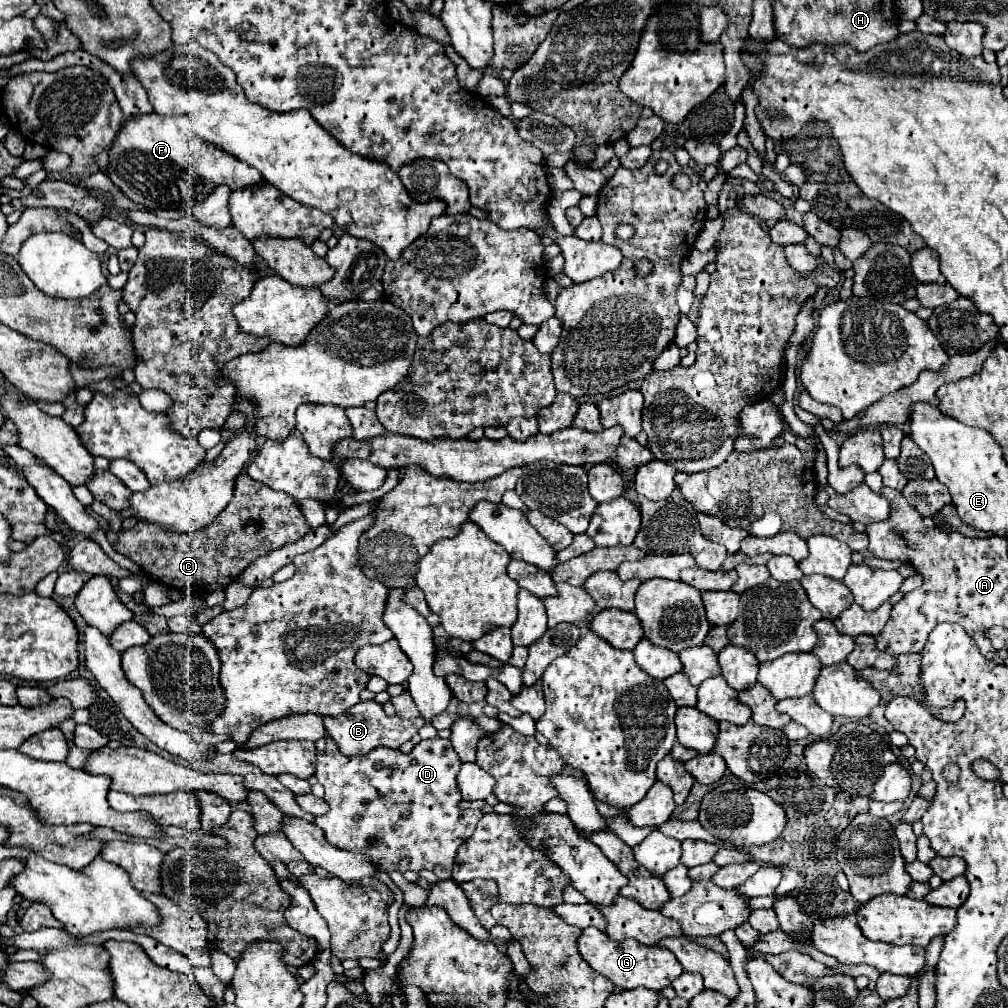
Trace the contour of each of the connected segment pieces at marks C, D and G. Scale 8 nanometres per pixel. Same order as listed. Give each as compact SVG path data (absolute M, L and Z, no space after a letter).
M242 472L236 478L236 488L234 488L234 496L232 496L230 504L218 514L218 518L210 526L206 526L198 532L180 534L180 532L164 532L158 526L148 524L148 522L138 522L132 530L124 530L124 532L120 530L120 542L114 548L120 554L134 560L146 574L150 574L160 584L166 584L166 586L176 588L180 592L184 592L184 588L186 588L190 592L208 594L212 590L220 590L220 588L226 588L228 584L232 584L234 578L238 574L242 574L242 570L254 558L268 554L272 550L278 550L280 546L284 546L288 542L300 540L308 530L310 528L306 526L306 520L300 512L300 506L294 498L290 498L290 494L270 490L268 486L254 482L246 472Z
M440 736L432 740L422 740L412 752L404 754L400 750L390 750L378 746L364 754L362 758L344 758L338 752L338 746L330 738L320 738L316 742L318 764L316 778L324 786L324 800L330 804L330 810L324 816L318 816L314 824L324 830L326 840L342 850L356 850L370 856L384 872L420 872L432 870L440 880L452 878L452 864L458 846L474 832L478 820L484 816L482 810L462 810L460 792L456 788L456 774L460 770L460 758L454 754L450 740Z
M584 928L582 936L578 940L578 950L582 954L582 958L602 976L610 978L616 986L624 988L624 990L632 990L638 986L650 988L650 990L662 990L666 986L672 984L674 978L678 978L684 970L682 964L674 958L674 954L670 954L670 950L662 948L662 946L646 946L642 942L616 942L610 936L606 936L606 932L600 932L598 928Z

